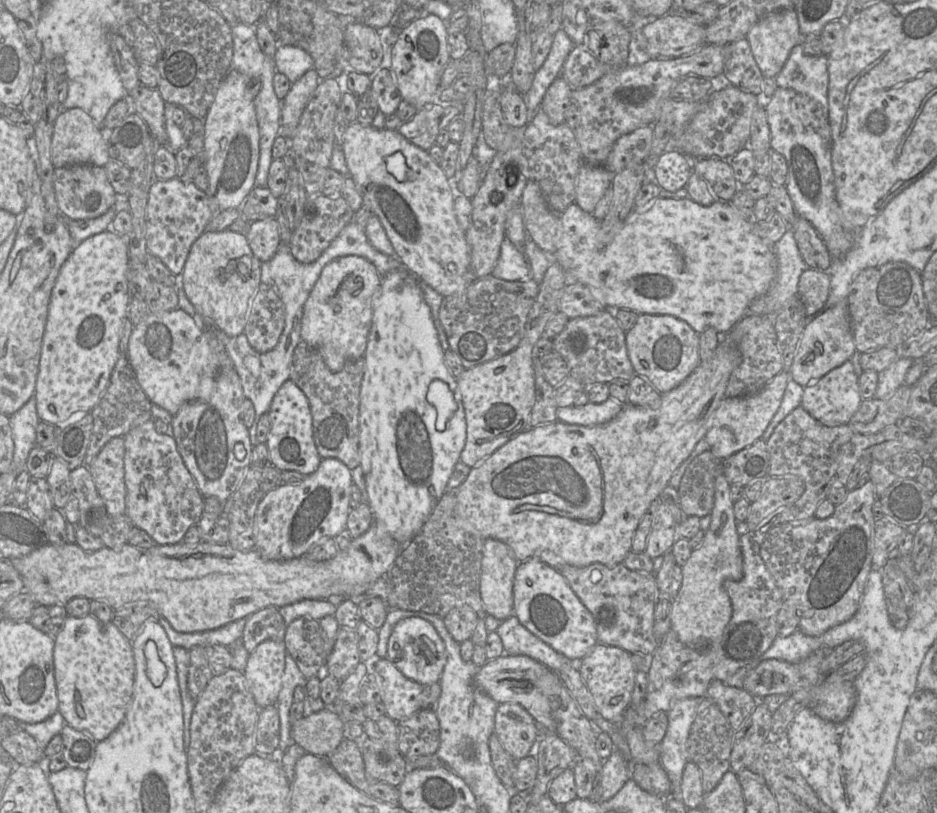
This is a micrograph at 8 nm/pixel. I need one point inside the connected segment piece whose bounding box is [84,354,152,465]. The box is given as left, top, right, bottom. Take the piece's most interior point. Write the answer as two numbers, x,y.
124,405

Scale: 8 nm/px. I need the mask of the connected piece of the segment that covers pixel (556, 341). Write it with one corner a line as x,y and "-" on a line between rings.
613,310
599,314
569,319
565,328
553,339
554,351
566,361
569,376
585,386
610,383
616,379
630,381
635,375
626,346
626,332
621,328

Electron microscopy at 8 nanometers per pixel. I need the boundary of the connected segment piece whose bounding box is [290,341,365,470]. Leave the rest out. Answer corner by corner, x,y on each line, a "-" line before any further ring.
303,341
296,346
290,362
290,380
302,390
310,405
313,437
319,456
338,459
350,470
360,464
359,410
364,371
363,356
348,361
340,371
333,372
318,350

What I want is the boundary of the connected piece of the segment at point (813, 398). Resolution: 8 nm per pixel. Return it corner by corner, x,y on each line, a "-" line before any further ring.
851,360
832,369
820,379
804,387
801,406
825,426
835,427
849,424
863,399
860,396
859,377

